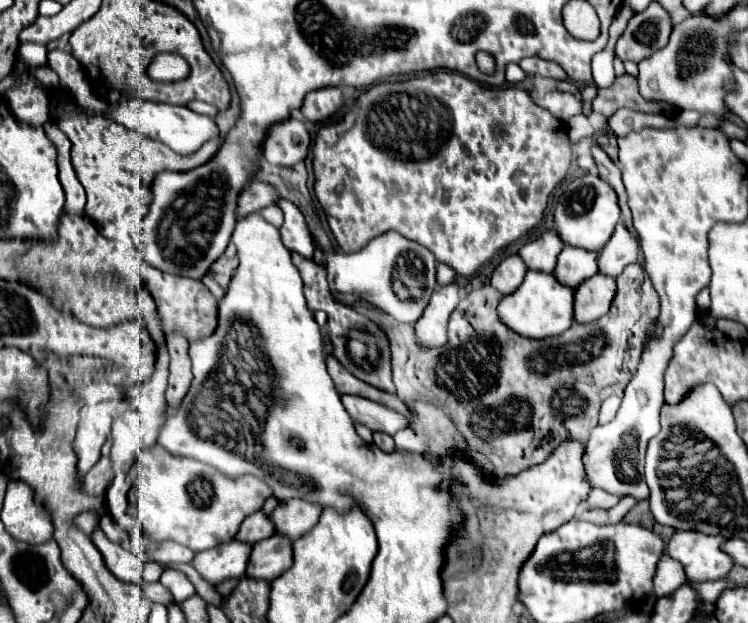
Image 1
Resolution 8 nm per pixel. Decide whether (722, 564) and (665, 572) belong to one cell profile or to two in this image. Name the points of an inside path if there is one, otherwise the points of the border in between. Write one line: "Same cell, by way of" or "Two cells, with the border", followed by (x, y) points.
Two cells, with the border (665, 550), (667, 551), (667, 556), (674, 558), (676, 561), (679, 561), (679, 564), (683, 565), (684, 571), (686, 572), (687, 582)

